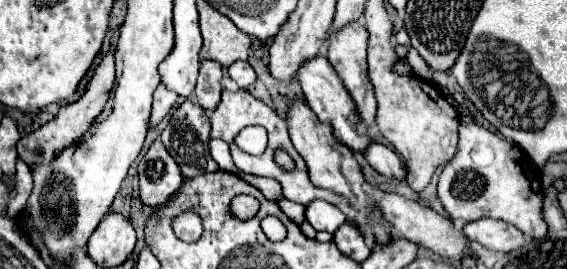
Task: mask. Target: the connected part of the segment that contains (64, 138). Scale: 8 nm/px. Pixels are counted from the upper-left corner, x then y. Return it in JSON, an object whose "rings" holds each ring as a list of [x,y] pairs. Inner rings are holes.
{"rings":[[[118,37],[114,39],[112,51],[110,51],[106,57],[102,57],[100,65],[96,67],[96,73],[94,73],[92,81],[88,83],[86,93],[82,95],[82,99],[78,99],[76,103],[64,105],[64,107],[60,109],[58,117],[54,117],[50,123],[46,123],[46,125],[40,127],[38,131],[34,131],[34,133],[30,133],[30,135],[26,135],[26,137],[22,137],[22,139],[18,141],[18,155],[20,155],[20,159],[22,159],[28,167],[40,165],[40,163],[50,163],[50,159],[54,159],[60,151],[64,151],[64,147],[70,147],[72,143],[78,143],[78,141],[86,135],[86,131],[92,127],[94,119],[104,111],[104,105],[108,103],[110,91],[112,91],[112,85],[114,85],[114,51],[116,51],[116,41],[118,41]],[[38,147],[42,147],[42,151],[44,151],[42,157],[36,155],[36,149],[38,149]]]}

